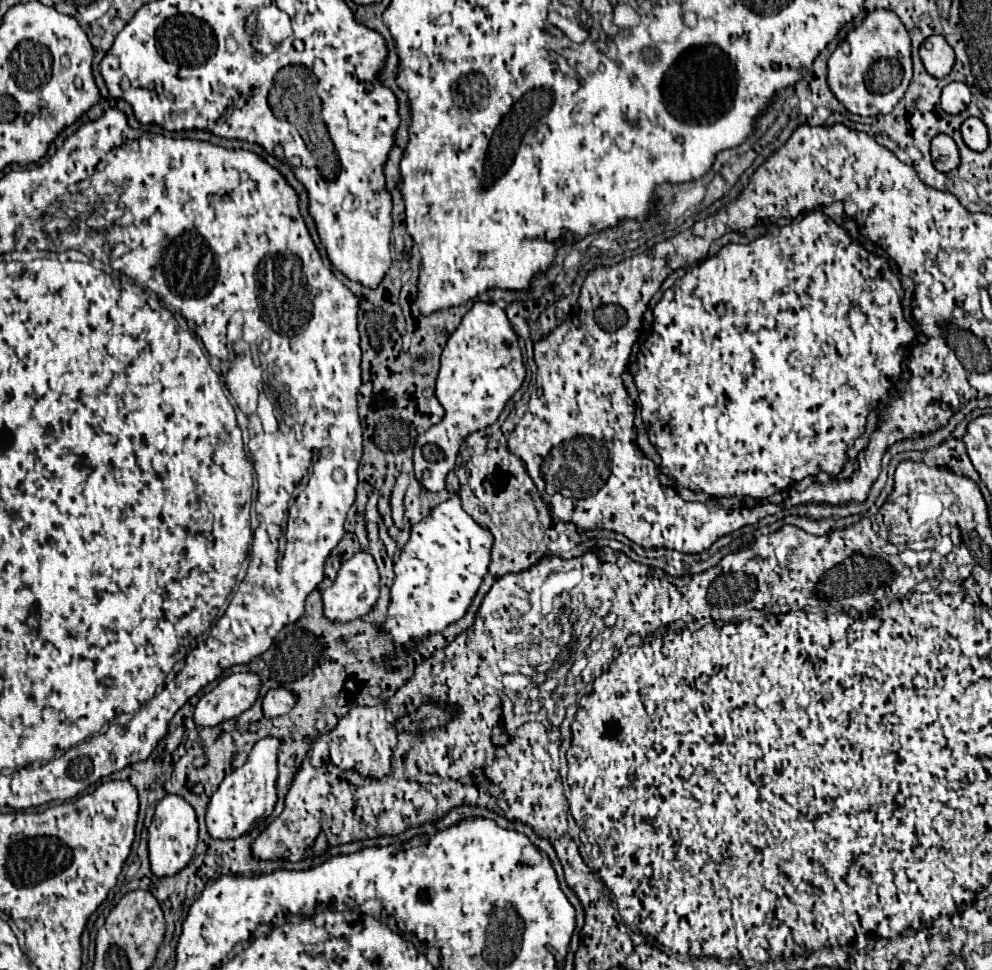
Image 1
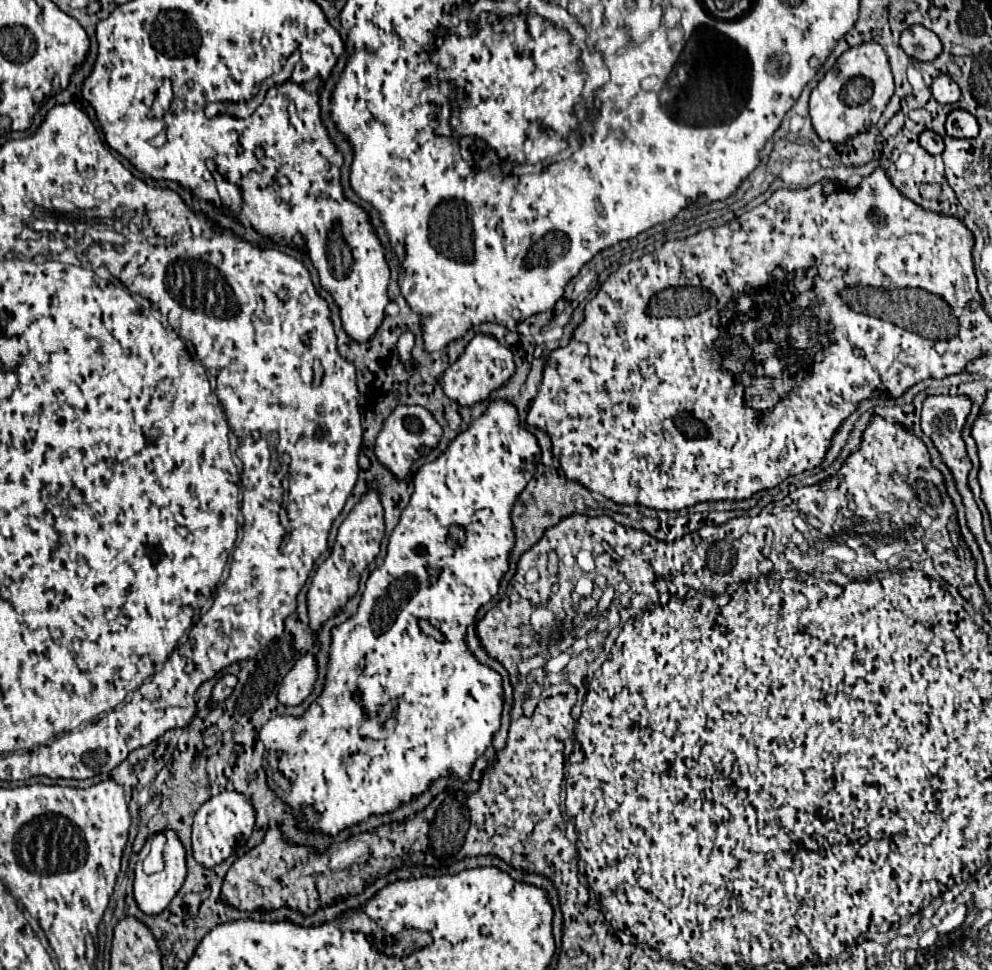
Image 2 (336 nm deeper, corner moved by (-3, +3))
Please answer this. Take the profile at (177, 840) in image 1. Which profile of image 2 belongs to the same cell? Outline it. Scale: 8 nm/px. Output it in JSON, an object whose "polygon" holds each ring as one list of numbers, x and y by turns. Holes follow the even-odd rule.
{"polygon":[[166,829,166,849,164,849,164,857,166,857,166,867,160,873,154,875,146,875,142,871,142,861,146,859,146,855,150,853,150,837,146,841,146,845,142,847,140,855,138,855,138,863,136,863,136,881,134,881,134,899,138,903,138,907,146,913,146,915,156,915,162,913,172,897,178,893,178,889,184,883,186,877,186,849,180,843,176,831]]}

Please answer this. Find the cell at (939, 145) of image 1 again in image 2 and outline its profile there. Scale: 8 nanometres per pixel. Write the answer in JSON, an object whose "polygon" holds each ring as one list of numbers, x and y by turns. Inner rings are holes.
{"polygon":[[922,131,920,135,920,145,930,153,930,155,940,155,944,151,944,141,938,133,934,131]]}

